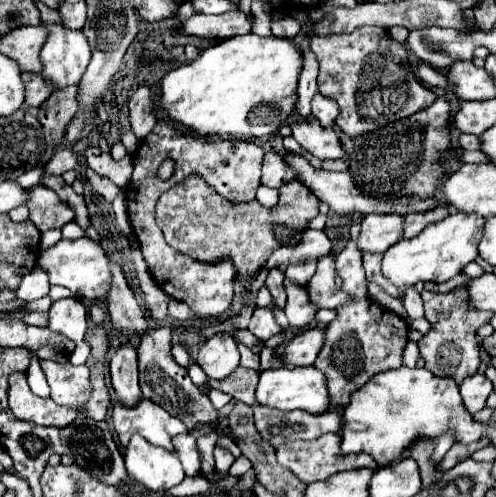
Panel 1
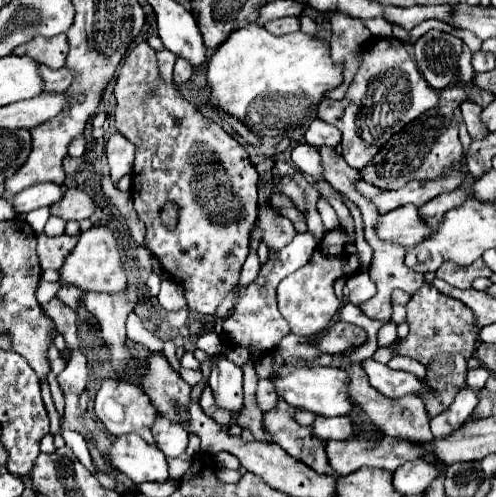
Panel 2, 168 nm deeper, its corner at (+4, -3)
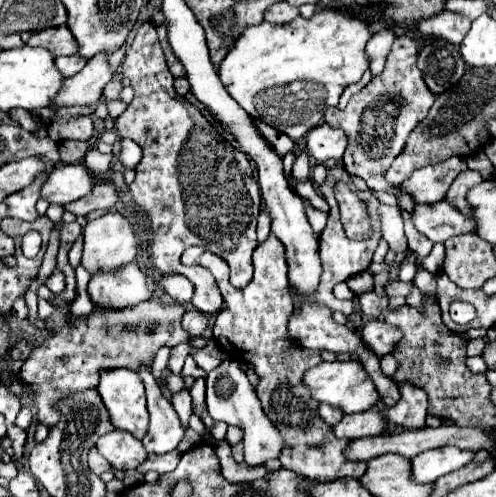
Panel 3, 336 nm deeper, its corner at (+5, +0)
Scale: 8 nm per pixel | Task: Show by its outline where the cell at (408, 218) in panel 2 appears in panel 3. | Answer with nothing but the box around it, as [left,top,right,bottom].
[412,200,476,242]

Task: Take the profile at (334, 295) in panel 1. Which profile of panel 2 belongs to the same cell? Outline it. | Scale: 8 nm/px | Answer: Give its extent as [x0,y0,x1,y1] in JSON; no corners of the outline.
[346,273,377,305]

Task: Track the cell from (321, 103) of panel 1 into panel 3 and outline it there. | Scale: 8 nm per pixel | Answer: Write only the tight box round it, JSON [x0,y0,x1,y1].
[308,124,346,162]

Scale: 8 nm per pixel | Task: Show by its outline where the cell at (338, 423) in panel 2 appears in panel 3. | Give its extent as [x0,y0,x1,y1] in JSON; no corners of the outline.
[334,410,388,438]

